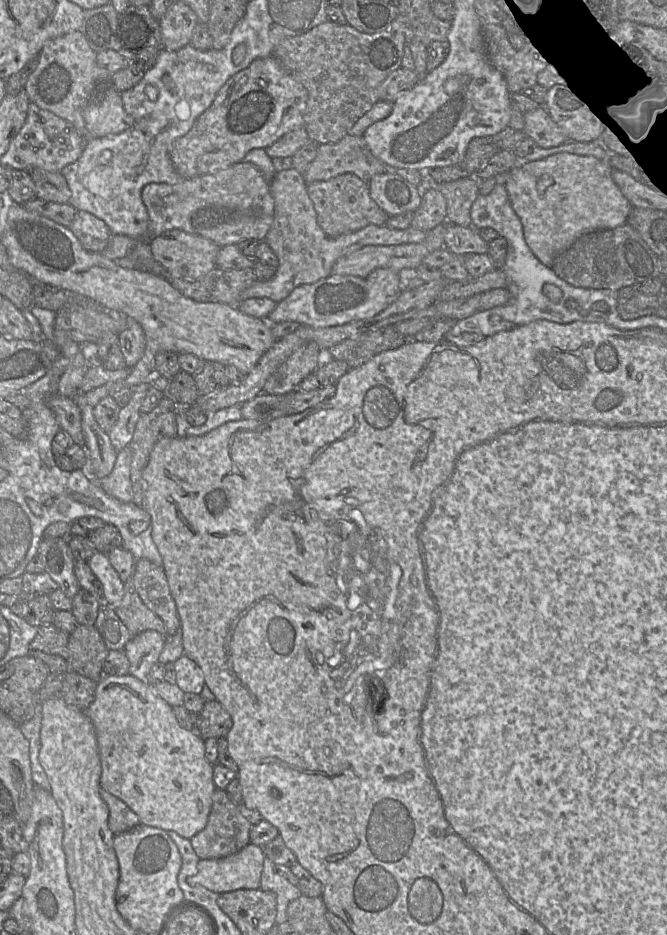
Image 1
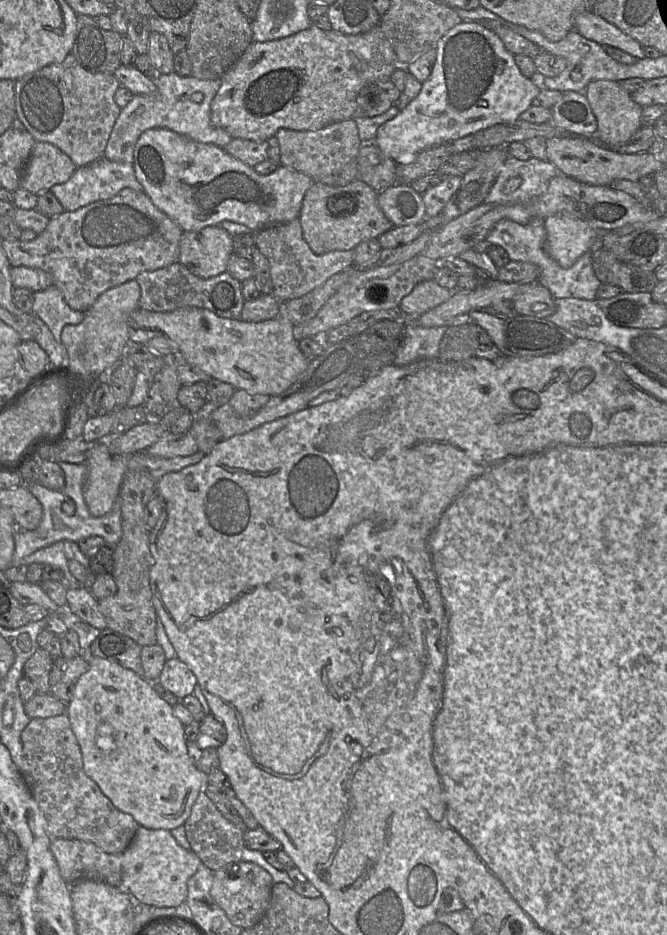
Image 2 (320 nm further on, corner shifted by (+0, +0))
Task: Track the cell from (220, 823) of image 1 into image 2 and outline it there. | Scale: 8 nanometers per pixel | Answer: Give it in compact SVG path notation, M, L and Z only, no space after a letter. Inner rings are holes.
M204 789L200 792L192 806L190 816L185 821L184 827L191 850L200 858L201 862L212 871L217 871L226 864L241 860L245 847L245 831L233 824L219 811L204 792Z

